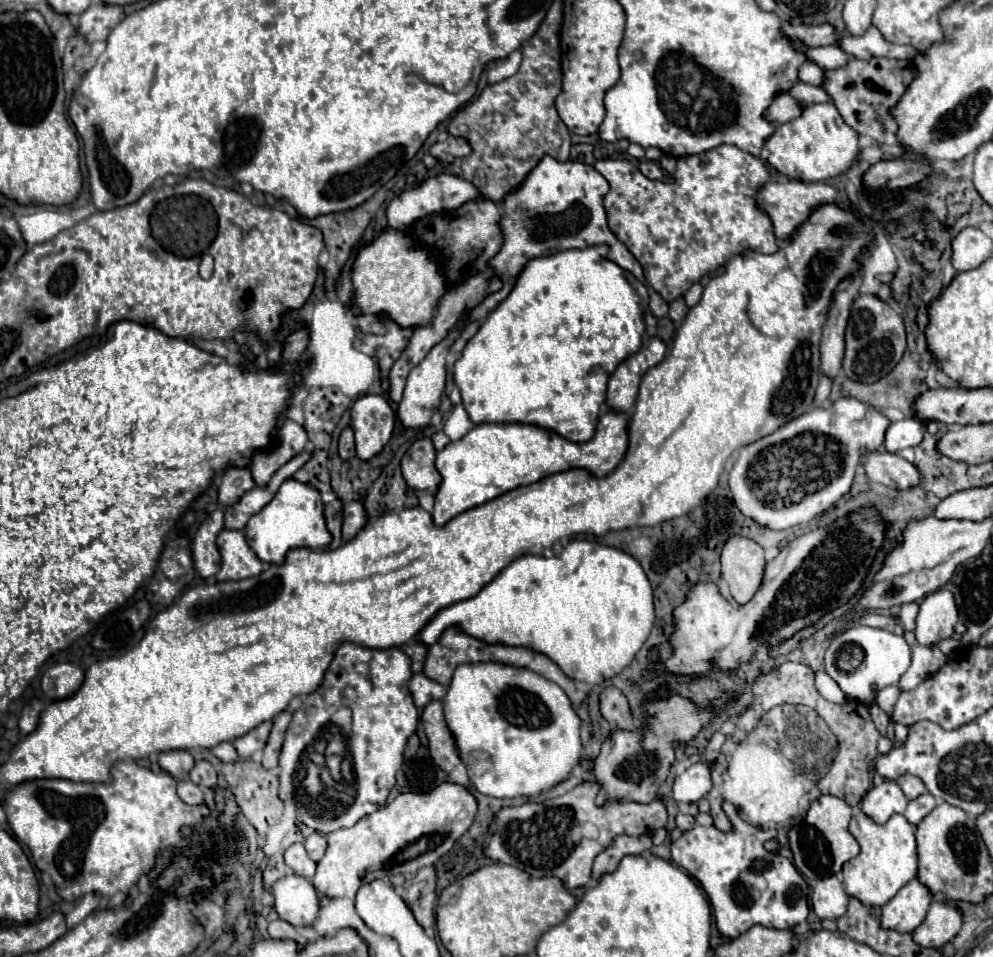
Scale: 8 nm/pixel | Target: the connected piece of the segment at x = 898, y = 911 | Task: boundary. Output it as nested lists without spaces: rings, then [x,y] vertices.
[[[912,879],[882,907],[882,927],[912,933],[924,921],[930,901],[930,891],[918,879]]]

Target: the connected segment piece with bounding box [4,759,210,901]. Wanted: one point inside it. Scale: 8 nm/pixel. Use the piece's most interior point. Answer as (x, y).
(101, 837)

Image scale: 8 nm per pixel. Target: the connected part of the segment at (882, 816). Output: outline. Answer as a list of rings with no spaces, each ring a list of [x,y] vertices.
[[[884,781],[880,785],[874,785],[860,803],[862,811],[876,823],[886,823],[894,813],[904,813],[906,805],[908,799],[896,785],[896,781]]]

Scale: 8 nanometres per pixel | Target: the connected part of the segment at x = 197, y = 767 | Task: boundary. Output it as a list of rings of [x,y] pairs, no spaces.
[[[196,761],[190,771],[190,779],[202,787],[214,787],[216,785],[216,771],[208,761]]]

